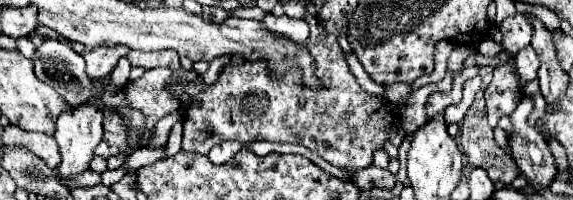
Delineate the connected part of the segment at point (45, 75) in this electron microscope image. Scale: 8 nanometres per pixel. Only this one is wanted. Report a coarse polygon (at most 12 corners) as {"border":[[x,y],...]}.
{"border":[[44,40],[34,70],[68,104],[98,100],[128,118],[130,142],[144,118],[130,110],[122,88],[98,84],[82,56],[58,40]]}

